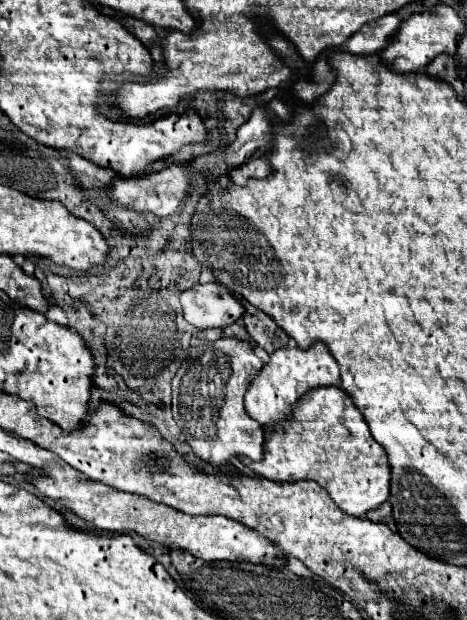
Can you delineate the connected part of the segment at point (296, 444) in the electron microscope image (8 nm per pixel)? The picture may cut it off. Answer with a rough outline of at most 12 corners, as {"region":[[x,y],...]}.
{"region":[[342,389],[264,431],[272,481],[316,481],[344,513],[388,499],[390,467]]}

